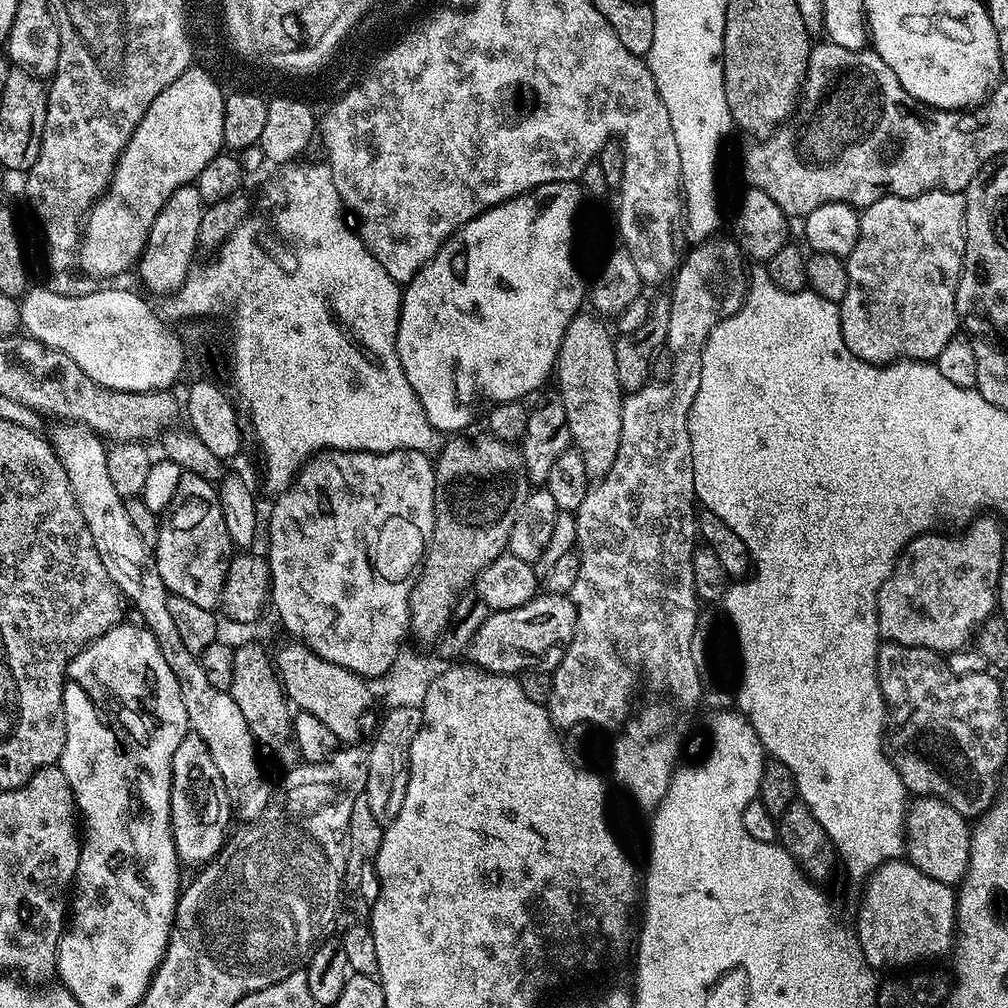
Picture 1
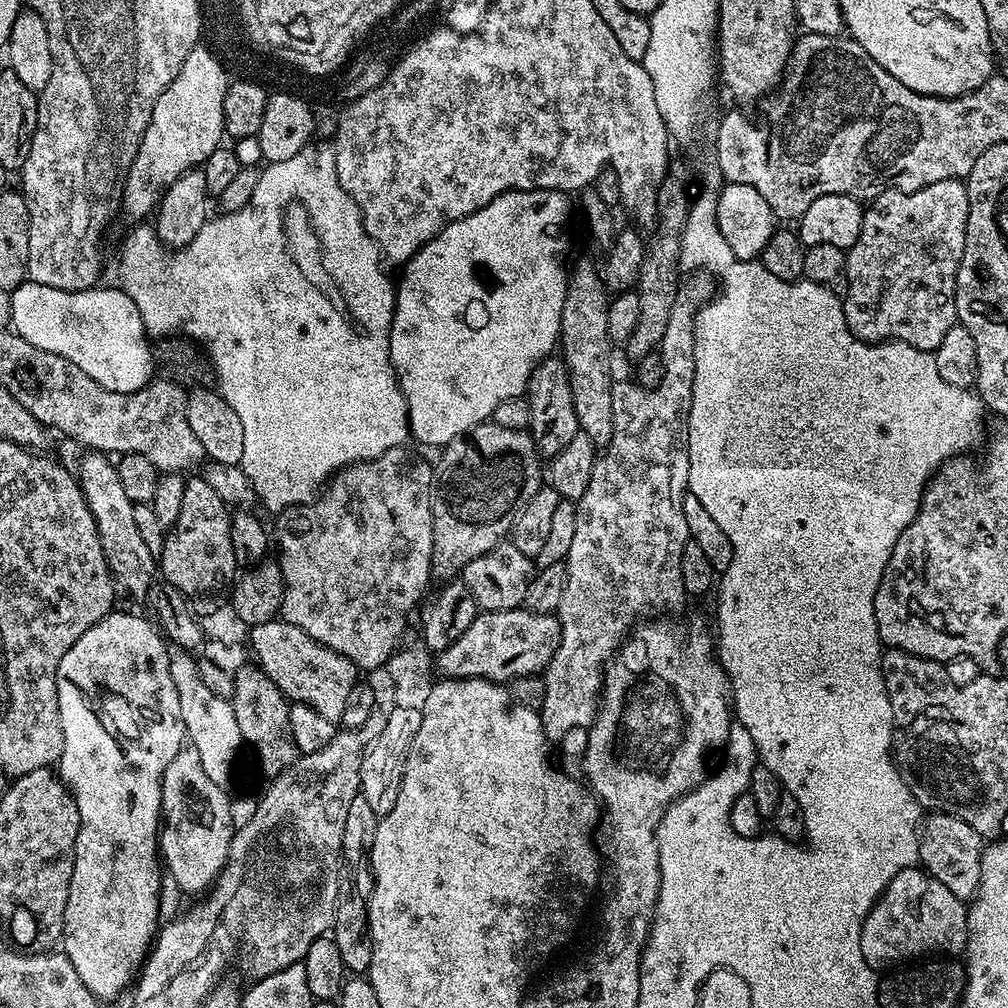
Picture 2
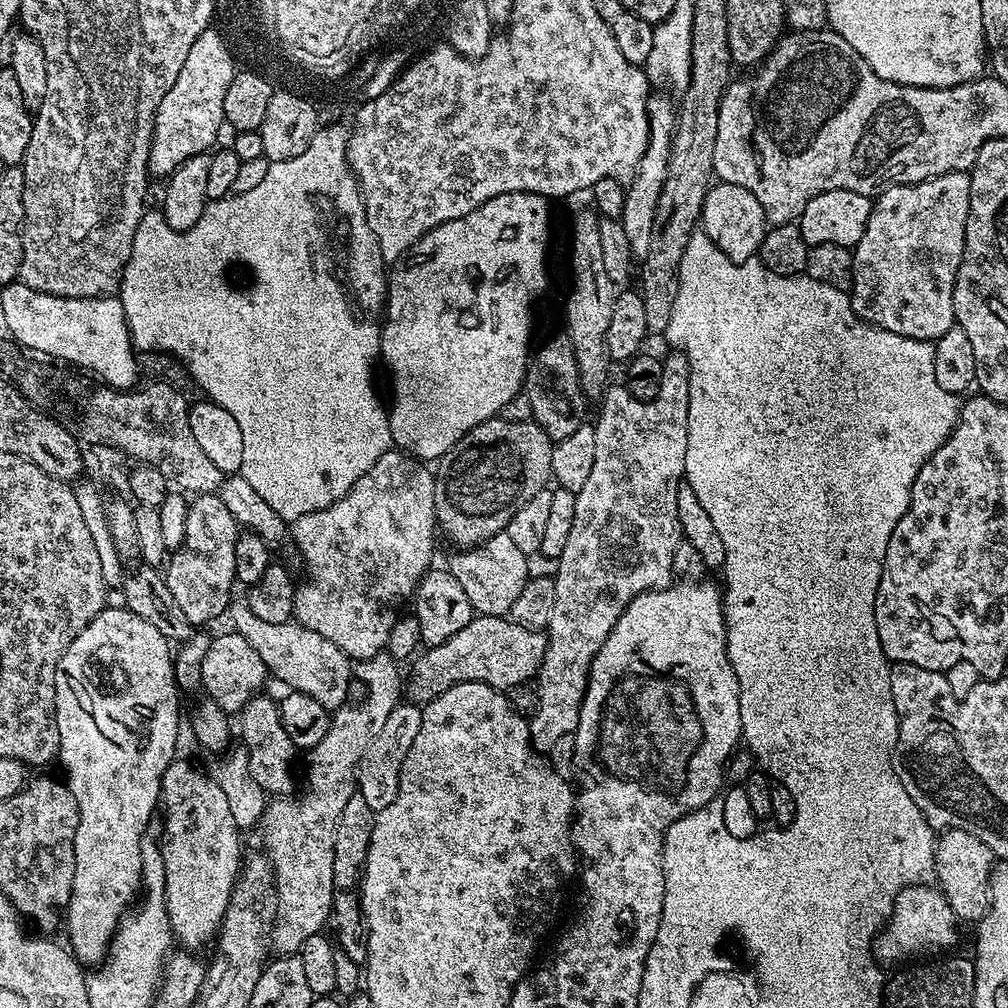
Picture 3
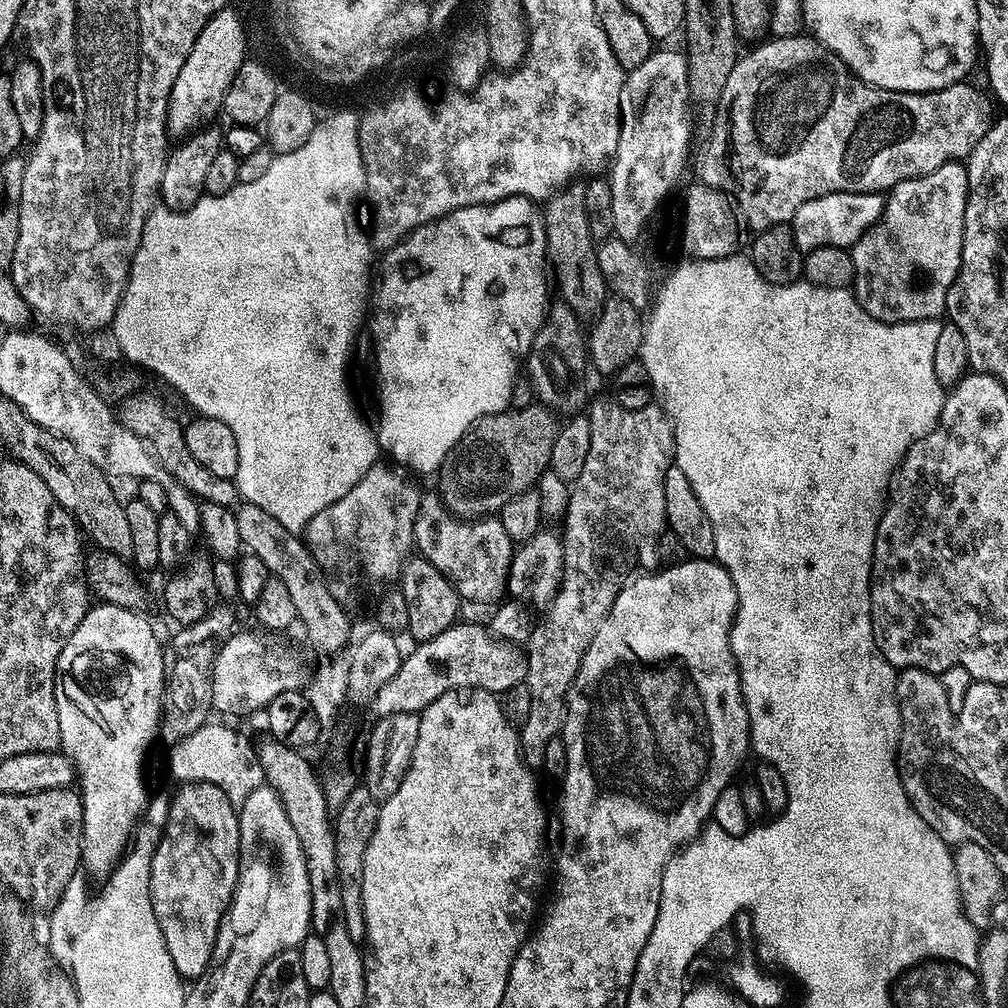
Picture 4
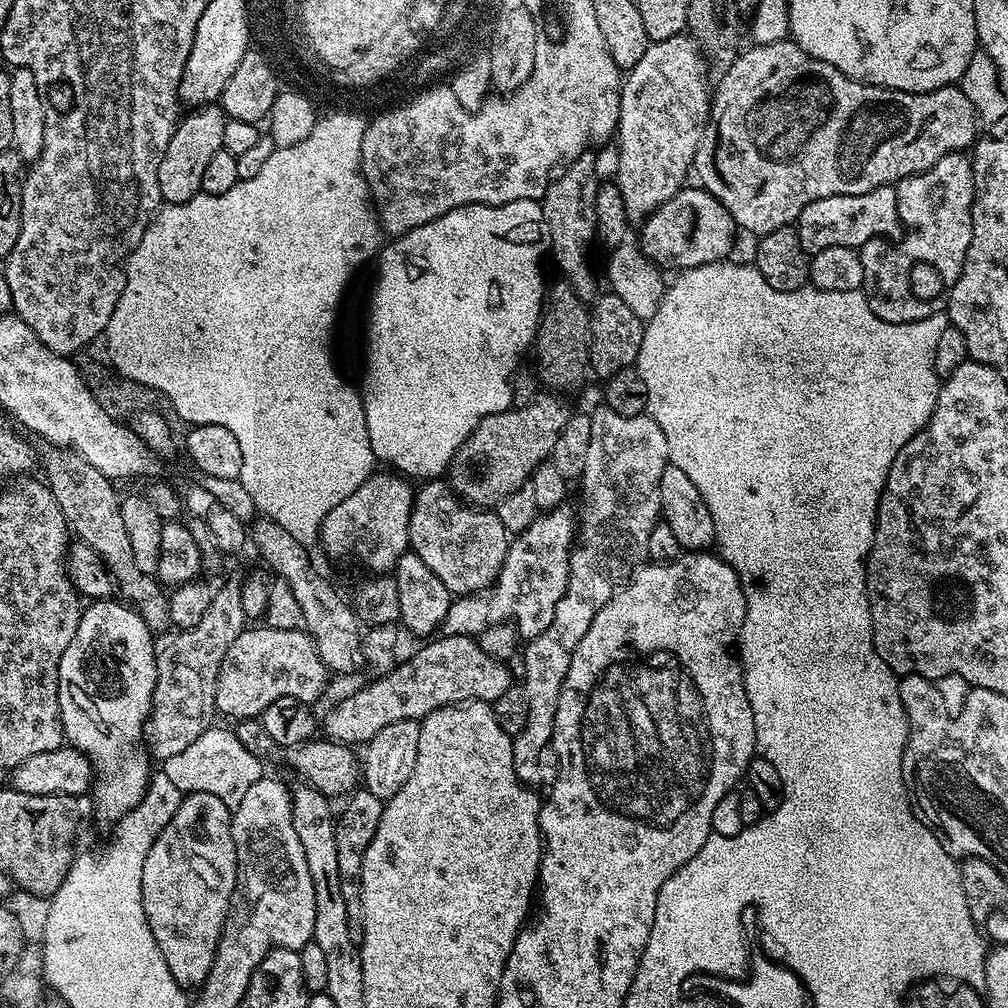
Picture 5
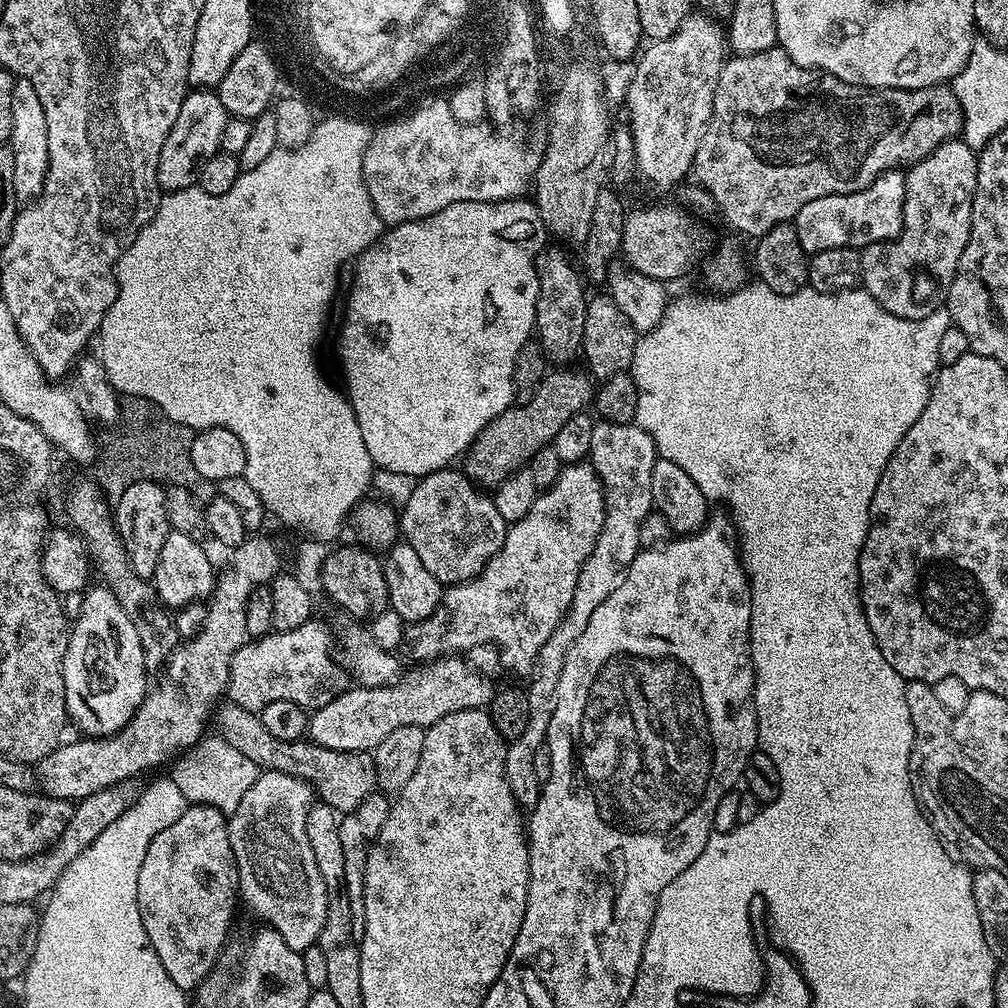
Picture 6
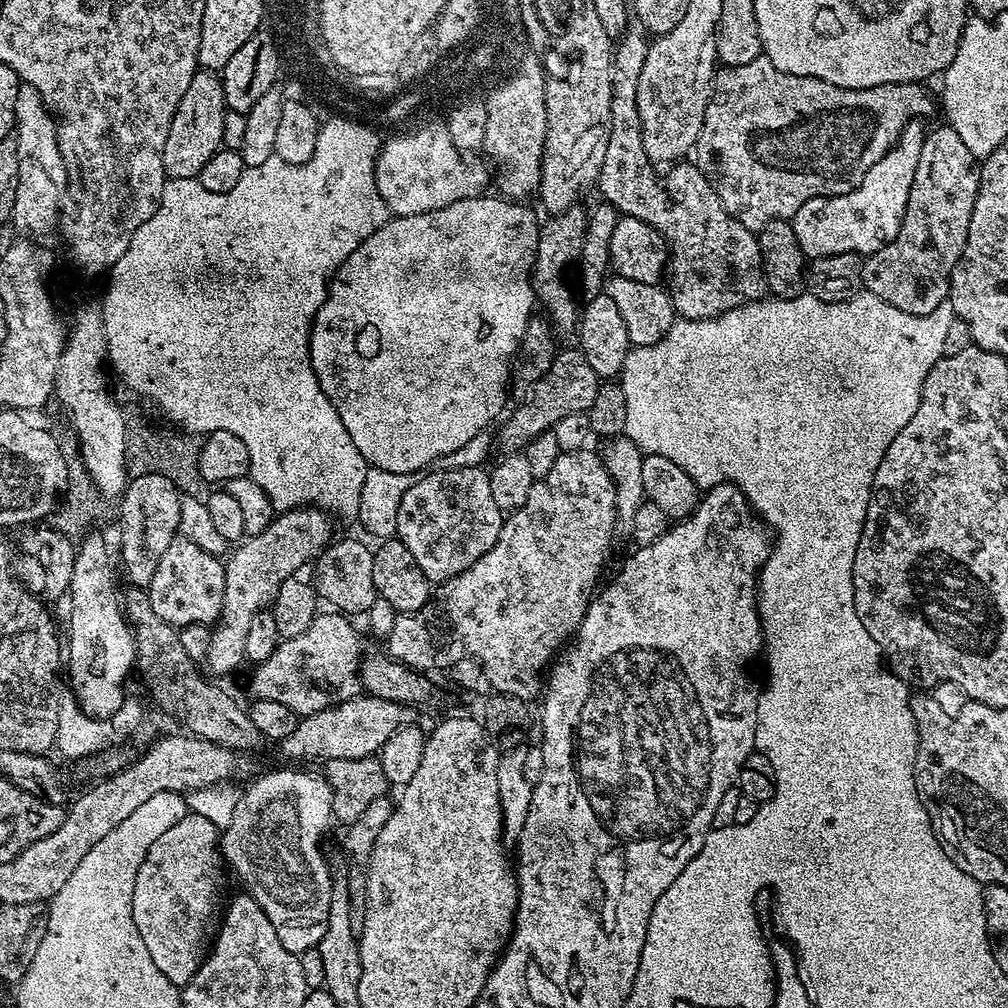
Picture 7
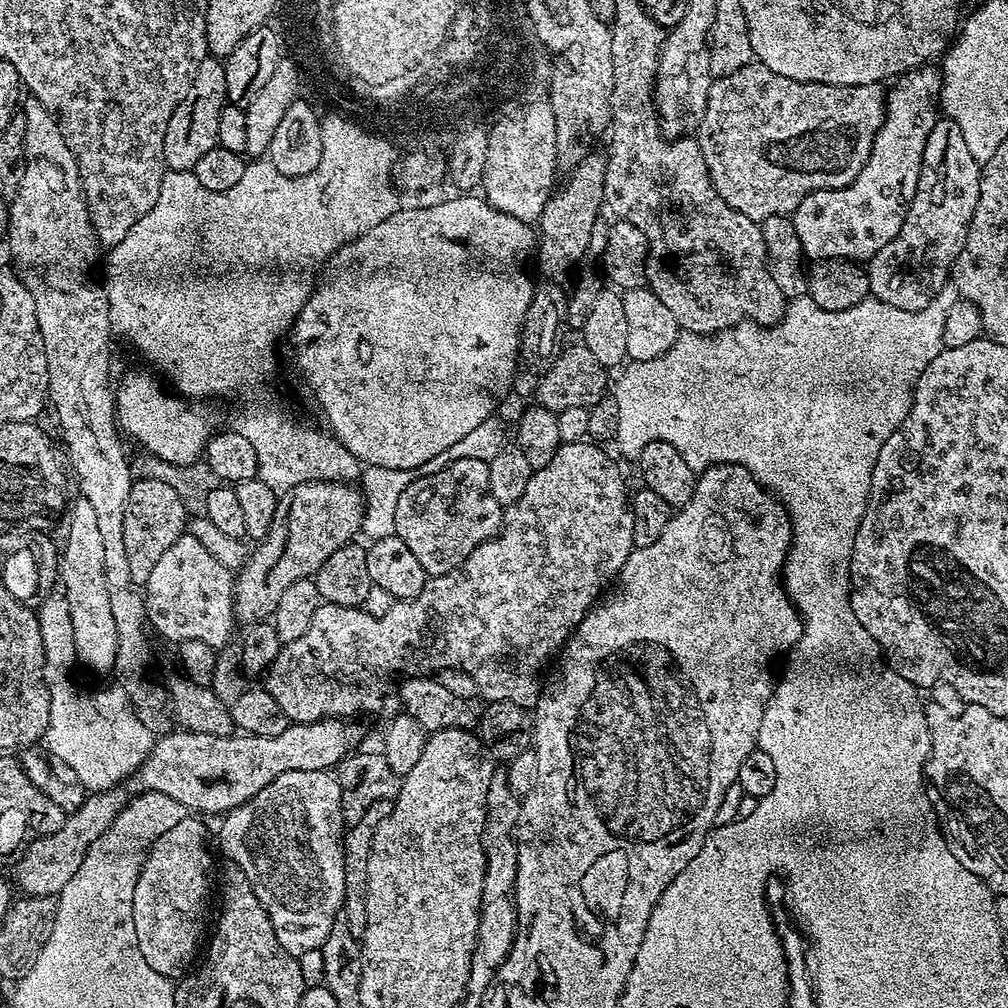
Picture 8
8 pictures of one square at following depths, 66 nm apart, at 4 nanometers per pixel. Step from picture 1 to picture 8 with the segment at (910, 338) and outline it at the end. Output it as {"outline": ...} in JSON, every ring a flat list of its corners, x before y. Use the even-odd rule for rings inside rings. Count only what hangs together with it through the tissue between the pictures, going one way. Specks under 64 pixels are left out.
{"outline":[[947,118,937,119,934,130,930,130,930,138,926,138,926,150,922,150,918,186,902,222,902,230,898,230,896,237,886,242,886,246,882,246,882,250,867,261,868,290,875,299,898,306,898,310,922,310,922,306,930,306,930,298,934,298,934,294,949,283,954,262,958,254,962,254,962,246,966,242,974,206,978,206,981,167,970,155,958,122]]}

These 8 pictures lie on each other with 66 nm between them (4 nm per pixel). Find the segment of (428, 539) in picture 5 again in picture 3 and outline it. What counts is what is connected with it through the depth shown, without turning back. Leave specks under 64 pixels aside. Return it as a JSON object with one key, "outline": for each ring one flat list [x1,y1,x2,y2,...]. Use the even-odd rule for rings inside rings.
{"outline":[[508,531,499,532,481,544,474,544,471,548,456,550,453,553,446,561,446,567,450,574,454,574,454,578,458,578,466,598,470,598,473,613,507,617,530,577,529,557,524,556,518,546,514,546]]}

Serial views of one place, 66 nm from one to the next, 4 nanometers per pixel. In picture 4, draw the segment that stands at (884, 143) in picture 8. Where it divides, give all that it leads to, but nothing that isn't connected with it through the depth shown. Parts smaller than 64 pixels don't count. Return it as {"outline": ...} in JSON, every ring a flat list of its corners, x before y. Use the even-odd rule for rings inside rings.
{"outline":[[835,192,805,202,790,221,794,242,805,254,818,246,851,249,858,238,862,238,862,234,866,234,866,230,880,219,884,201,885,197,878,192]]}

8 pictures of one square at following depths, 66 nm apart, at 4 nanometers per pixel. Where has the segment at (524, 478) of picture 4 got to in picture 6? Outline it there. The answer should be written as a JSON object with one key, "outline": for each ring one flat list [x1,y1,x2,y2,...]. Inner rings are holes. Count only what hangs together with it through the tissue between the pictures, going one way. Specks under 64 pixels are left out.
{"outline":[[564,366,559,370,552,370,556,372,549,371,532,392,530,402,516,404,490,421,476,435,463,457,464,475,476,481,481,489,492,490,497,484,510,478,510,474,527,466,534,454,538,454,538,450,549,447,554,434,562,430,564,423,575,412,585,411,594,400,593,377,583,371,575,372,574,369,572,366]]}

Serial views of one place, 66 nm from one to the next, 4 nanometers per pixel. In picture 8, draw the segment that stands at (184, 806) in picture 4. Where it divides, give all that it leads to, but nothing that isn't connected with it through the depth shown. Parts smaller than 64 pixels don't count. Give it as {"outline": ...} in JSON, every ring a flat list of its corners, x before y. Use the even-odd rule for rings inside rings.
{"outline":[[192,814,185,815,183,820,170,826,166,834,157,838,148,850,148,857,144,859,138,882,134,886,132,909,138,950,142,958,146,958,146,966,150,966,150,970,158,970,158,974,169,978,183,977,193,967,206,936,203,912,208,904,208,887,212,884,212,852,208,849,208,832,200,820,203,819]]}

